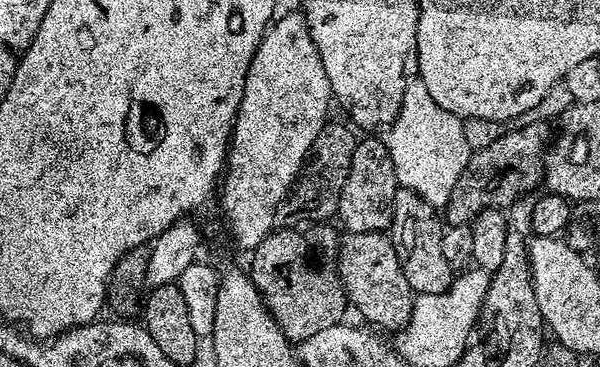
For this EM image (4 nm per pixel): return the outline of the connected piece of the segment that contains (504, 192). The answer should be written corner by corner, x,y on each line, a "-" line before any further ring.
548,122
509,129
503,137
487,148
473,151
469,164
459,177
451,197
445,202
443,219
446,224
469,223
483,209
507,209
515,200
528,196
536,183
542,182
545,173
545,153
551,142

